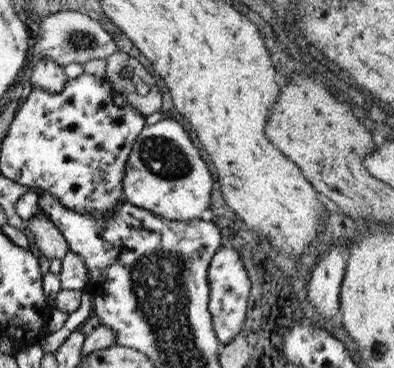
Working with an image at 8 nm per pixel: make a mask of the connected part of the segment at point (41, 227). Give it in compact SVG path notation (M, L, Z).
M38 208L33 218L29 218L25 225L33 233L33 242L37 250L41 252L41 256L45 256L49 261L51 259L60 260L69 251L68 244L61 233Z

